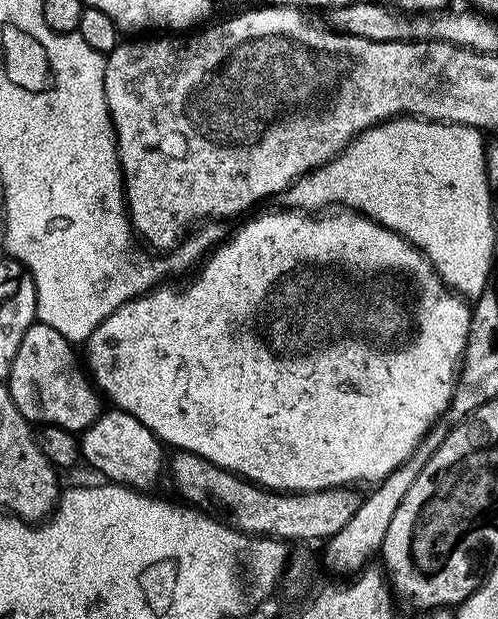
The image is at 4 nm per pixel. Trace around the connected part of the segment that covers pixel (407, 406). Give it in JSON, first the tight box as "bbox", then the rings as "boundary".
{"bbox":[85,208,472,492],"boundary":[[[294,208],[282,209],[283,210],[275,210],[272,214],[259,214],[256,218],[248,217],[246,219],[248,222],[245,223],[232,238],[230,235],[226,241],[214,247],[214,249],[206,255],[205,261],[198,267],[198,270],[200,269],[199,275],[197,275],[184,290],[174,290],[173,287],[167,286],[168,284],[160,285],[150,292],[140,293],[138,298],[135,298],[131,302],[127,302],[121,308],[117,308],[117,312],[113,312],[105,320],[101,320],[101,324],[97,324],[97,328],[93,333],[86,335],[85,338],[85,342],[87,342],[87,362],[85,358],[86,369],[89,371],[94,385],[98,387],[106,397],[108,394],[108,396],[115,401],[112,403],[114,403],[118,409],[129,412],[133,416],[137,416],[137,420],[141,420],[141,424],[145,424],[145,428],[152,430],[159,438],[160,442],[175,450],[188,450],[189,452],[193,452],[197,456],[209,460],[213,464],[217,464],[221,468],[225,468],[231,471],[231,473],[239,475],[241,478],[246,478],[249,482],[254,482],[257,486],[262,486],[264,490],[302,492],[304,490],[351,488],[356,485],[354,482],[371,482],[370,484],[378,484],[382,482],[383,479],[388,478],[388,476],[390,476],[390,474],[403,462],[408,462],[408,460],[411,459],[411,453],[414,452],[418,448],[420,442],[427,437],[428,430],[432,429],[432,427],[438,423],[435,421],[437,421],[439,417],[442,419],[444,415],[446,415],[447,408],[451,404],[451,397],[455,395],[457,375],[463,364],[463,353],[467,347],[467,337],[469,336],[469,328],[471,327],[472,307],[468,305],[460,295],[456,294],[451,287],[444,284],[438,272],[431,267],[429,259],[427,259],[408,238],[402,238],[397,232],[380,226],[379,223],[373,221],[372,218],[367,218],[364,214],[352,212],[346,208],[340,209],[338,212],[323,212],[318,216],[311,212],[300,212]]]}

